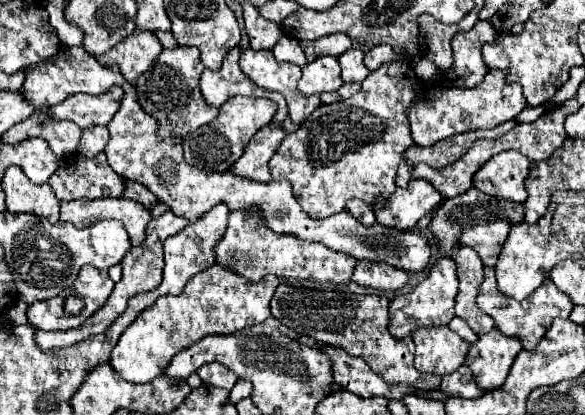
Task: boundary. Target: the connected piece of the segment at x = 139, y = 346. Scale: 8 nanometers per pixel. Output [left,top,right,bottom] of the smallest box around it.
[109,264,277,382]

